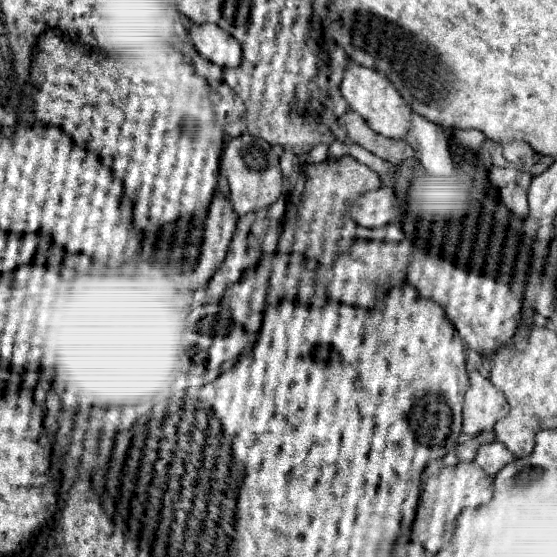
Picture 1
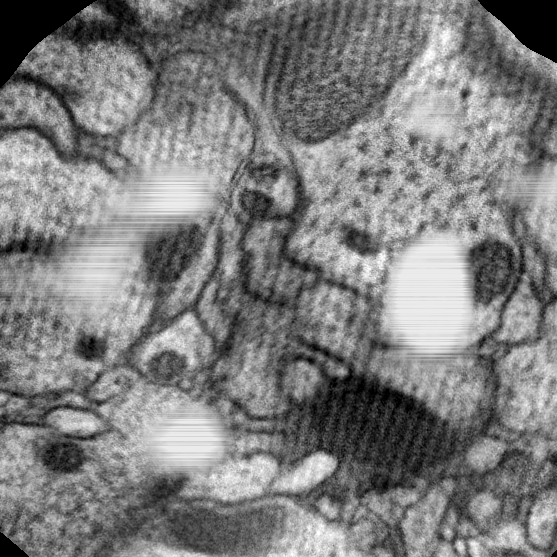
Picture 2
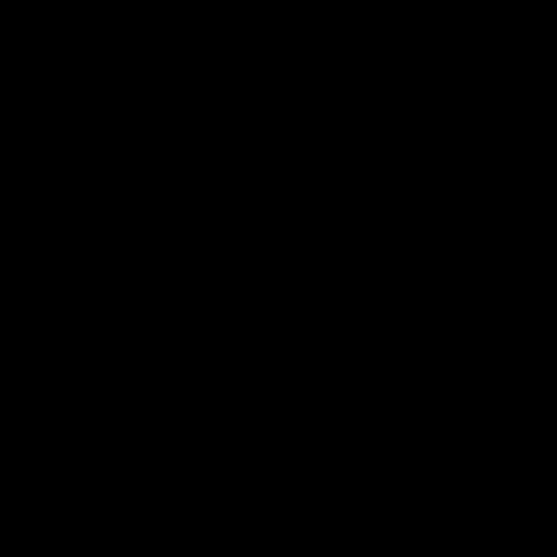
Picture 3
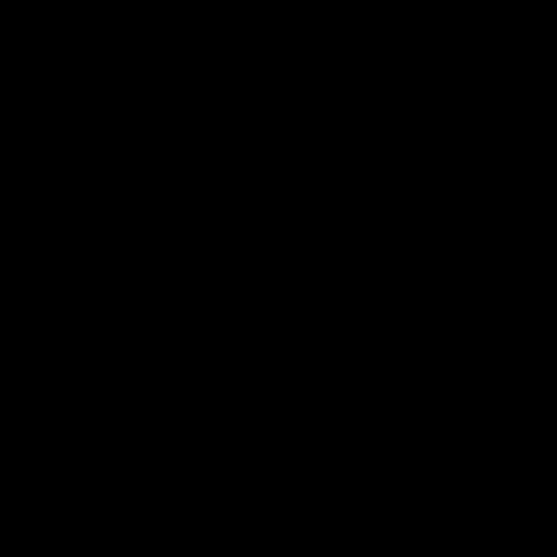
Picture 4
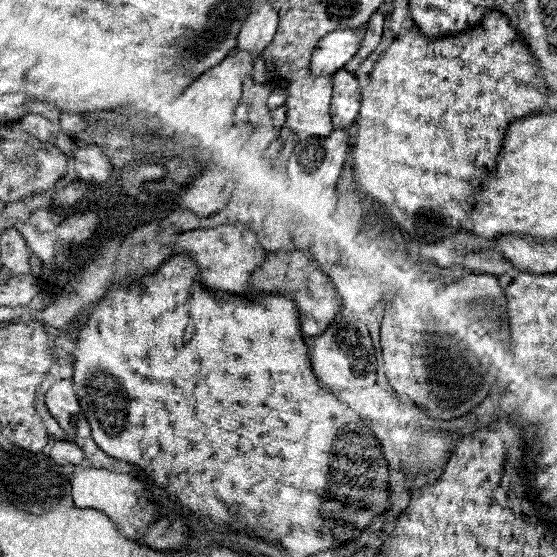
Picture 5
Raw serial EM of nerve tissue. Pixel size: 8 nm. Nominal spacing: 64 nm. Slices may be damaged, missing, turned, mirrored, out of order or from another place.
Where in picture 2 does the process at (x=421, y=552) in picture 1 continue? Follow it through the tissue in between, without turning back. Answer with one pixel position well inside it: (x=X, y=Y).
(x=556, y=142)

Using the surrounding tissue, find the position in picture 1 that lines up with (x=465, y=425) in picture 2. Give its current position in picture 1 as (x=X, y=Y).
(x=509, y=297)

